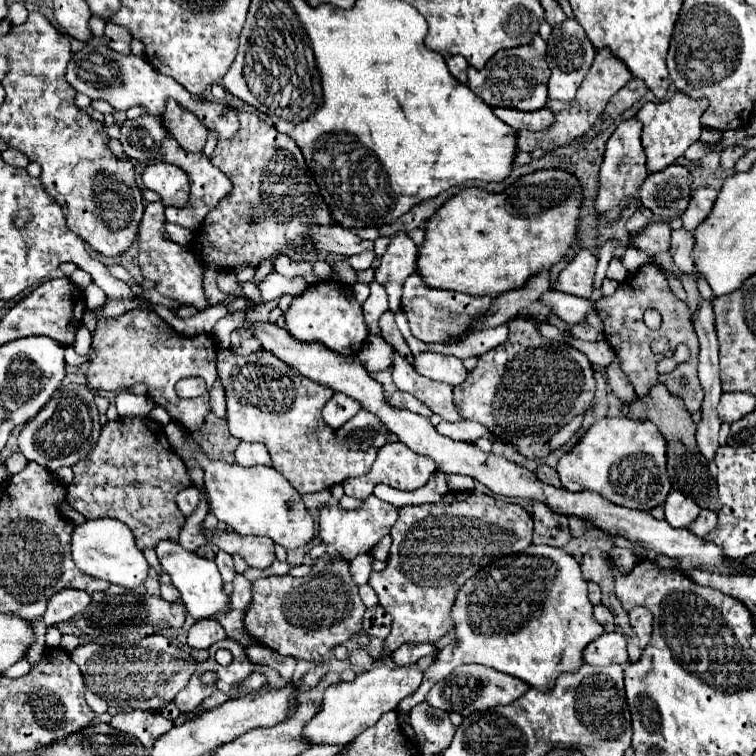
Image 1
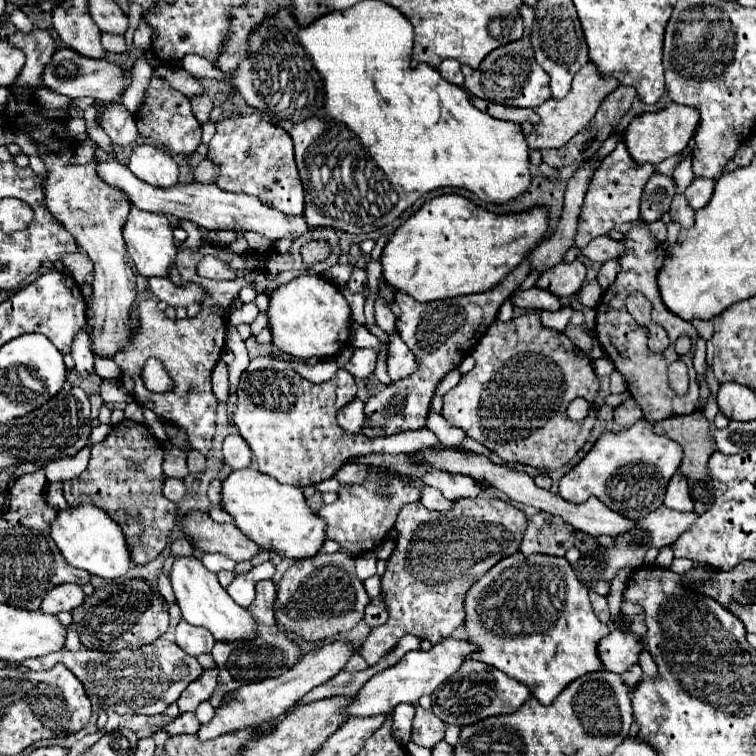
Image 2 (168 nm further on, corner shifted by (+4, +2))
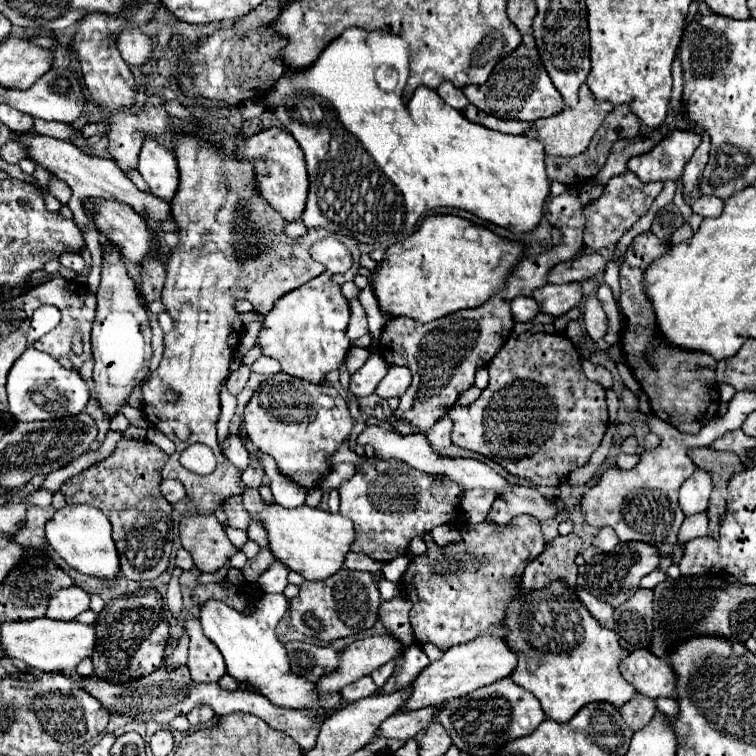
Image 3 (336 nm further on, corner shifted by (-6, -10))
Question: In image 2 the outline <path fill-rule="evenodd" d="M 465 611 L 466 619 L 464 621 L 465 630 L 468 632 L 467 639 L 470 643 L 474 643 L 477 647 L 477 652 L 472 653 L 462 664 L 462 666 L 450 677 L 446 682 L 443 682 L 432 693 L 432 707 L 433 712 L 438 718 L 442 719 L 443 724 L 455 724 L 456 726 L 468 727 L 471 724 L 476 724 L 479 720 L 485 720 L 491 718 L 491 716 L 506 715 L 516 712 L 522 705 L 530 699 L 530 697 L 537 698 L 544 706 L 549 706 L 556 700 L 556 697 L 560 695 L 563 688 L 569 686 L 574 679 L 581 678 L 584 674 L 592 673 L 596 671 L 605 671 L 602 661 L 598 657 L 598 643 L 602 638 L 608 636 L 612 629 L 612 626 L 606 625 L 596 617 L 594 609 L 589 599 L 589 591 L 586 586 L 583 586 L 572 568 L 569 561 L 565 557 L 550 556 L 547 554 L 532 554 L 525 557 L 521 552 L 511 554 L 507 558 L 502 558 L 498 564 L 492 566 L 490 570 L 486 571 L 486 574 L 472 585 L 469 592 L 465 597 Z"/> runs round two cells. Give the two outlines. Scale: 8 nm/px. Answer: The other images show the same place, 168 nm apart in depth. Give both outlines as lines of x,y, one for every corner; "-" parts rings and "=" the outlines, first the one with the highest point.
521,552
502,558
486,574
472,585
465,597
467,639
474,643
477,652
469,659
497,668
504,674
519,680
531,688
531,697
549,706
563,688
584,674
605,671
598,657
598,643
608,636
612,626
596,617
589,599
589,591
583,586
565,557
532,554
525,557
=
467,658
457,672
432,693
431,712
441,718
443,724
455,724
463,729
491,716
516,712
530,697
531,688
526,687
519,680
481,661

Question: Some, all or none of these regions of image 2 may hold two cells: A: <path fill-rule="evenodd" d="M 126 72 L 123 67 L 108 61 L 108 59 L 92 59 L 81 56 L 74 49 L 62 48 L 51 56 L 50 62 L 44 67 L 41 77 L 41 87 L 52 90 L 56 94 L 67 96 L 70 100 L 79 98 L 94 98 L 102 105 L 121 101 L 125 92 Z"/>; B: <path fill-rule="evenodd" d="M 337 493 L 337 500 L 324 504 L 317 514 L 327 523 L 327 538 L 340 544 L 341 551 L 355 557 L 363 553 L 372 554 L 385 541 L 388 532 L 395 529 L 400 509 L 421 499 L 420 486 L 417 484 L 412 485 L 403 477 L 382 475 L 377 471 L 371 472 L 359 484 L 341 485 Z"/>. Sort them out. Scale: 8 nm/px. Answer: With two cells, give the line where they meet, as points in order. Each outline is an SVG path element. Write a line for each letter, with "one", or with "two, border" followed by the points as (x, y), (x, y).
A: one
B: one

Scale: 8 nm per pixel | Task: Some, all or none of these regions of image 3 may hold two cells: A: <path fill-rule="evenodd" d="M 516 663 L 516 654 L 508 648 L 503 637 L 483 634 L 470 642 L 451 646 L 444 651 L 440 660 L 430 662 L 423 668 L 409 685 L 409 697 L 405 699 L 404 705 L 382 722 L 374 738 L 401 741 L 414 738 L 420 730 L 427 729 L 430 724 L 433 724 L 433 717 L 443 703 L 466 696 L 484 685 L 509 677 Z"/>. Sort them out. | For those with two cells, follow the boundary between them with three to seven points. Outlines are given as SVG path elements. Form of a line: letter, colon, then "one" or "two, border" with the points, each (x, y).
A: two, border (437, 708), (435, 706), (426, 706), (408, 712), (397, 710)

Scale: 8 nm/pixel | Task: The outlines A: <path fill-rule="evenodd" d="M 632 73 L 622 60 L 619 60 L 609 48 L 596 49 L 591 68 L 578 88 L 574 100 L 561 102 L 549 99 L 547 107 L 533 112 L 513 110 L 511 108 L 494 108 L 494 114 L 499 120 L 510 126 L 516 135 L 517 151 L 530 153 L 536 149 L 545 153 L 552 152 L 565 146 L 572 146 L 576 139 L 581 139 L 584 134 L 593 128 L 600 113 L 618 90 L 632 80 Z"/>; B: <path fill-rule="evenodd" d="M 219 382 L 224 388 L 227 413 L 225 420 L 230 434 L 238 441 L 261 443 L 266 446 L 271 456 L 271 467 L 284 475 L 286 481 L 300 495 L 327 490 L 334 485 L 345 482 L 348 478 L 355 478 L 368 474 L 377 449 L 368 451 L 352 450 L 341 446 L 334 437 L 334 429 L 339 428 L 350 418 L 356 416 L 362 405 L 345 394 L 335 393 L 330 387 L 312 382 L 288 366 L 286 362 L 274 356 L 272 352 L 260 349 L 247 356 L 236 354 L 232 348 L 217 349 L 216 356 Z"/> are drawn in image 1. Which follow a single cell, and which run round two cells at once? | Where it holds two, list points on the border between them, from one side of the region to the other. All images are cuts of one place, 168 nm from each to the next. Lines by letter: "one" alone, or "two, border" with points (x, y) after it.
A: two, border (546, 107), (552, 112), (554, 118), (547, 128), (544, 130), (522, 130), (517, 133)
B: two, border (334, 392), (321, 410), (322, 418), (333, 429)

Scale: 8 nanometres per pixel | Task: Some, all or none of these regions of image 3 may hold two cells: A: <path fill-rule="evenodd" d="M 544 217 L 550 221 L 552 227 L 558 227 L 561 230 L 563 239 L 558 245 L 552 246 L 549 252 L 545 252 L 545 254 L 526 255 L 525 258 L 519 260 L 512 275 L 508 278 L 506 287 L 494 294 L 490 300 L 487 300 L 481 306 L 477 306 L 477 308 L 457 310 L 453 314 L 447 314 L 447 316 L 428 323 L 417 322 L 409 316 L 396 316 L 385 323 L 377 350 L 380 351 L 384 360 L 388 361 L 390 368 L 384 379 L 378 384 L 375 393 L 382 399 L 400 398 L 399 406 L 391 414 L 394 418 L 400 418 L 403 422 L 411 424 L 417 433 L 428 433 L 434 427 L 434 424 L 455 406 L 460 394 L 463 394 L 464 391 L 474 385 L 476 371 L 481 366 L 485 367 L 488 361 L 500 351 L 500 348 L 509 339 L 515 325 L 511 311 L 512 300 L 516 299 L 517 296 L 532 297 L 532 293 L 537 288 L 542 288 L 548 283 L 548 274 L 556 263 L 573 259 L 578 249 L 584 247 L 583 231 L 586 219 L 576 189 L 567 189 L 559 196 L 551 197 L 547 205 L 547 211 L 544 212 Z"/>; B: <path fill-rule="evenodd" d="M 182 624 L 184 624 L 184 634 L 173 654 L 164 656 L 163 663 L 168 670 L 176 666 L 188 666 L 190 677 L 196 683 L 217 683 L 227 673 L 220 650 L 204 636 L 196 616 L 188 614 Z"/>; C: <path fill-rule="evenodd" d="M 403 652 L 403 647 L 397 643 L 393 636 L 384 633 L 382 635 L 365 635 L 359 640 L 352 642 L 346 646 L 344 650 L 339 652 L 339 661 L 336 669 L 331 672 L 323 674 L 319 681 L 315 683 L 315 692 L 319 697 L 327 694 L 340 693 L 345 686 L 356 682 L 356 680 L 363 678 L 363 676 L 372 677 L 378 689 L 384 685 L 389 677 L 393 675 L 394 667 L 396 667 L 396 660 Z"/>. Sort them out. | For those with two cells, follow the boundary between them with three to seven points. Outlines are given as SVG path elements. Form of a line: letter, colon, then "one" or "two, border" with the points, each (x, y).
A: two, border (390, 365), (402, 364), (411, 374), (409, 385), (399, 397)
B: two, border (186, 631), (189, 637), (189, 648), (185, 665)
C: two, border (398, 656), (396, 655), (386, 663), (376, 667), (370, 674)

